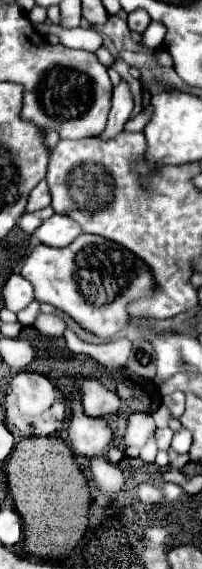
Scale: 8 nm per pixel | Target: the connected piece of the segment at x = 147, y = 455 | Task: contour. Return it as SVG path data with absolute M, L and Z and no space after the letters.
M156 431L153 432L153 435L148 441L146 447L144 447L141 450L140 455L139 455L139 457L147 463L153 463L155 461L155 457L158 452L158 447L157 447L156 439L155 439L155 433Z

